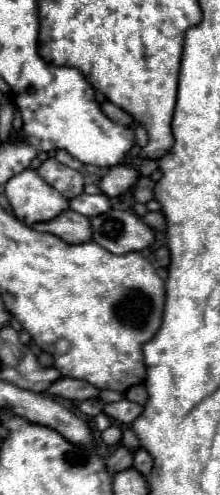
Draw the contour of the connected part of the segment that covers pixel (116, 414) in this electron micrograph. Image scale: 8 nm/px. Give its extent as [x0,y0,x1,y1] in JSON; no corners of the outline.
[103,398,143,426]

